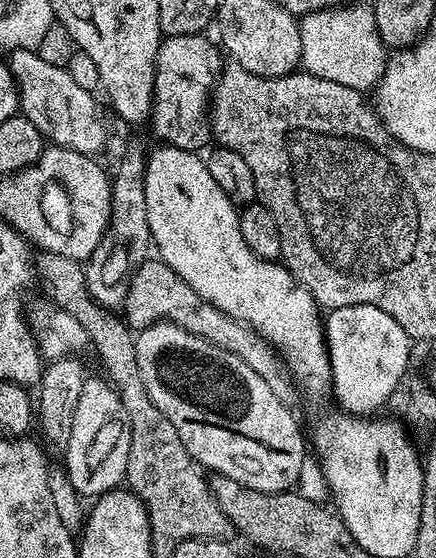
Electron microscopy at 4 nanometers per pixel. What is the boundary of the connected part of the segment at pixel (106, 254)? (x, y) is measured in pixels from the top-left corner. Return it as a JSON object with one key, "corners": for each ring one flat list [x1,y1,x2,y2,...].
{"corners":[[131,149,119,161,115,173,111,177,111,218,107,224,107,233,97,243,93,255,85,262,87,275,87,290,92,299,104,309,118,310,122,306,127,292,131,286,133,275,141,267,143,261,148,260,153,249,151,232,149,231,149,211,145,207,145,171,147,170,147,158,144,150]]}

